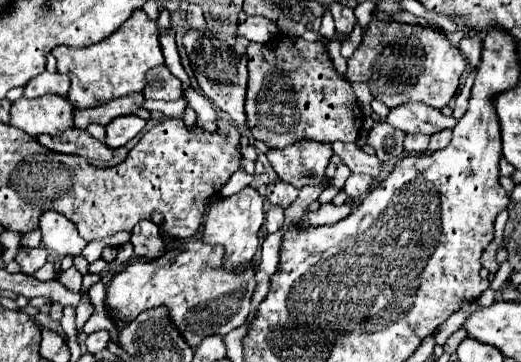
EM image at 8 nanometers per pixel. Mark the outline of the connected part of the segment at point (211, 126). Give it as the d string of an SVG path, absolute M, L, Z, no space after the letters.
M189 86L185 90L185 100L187 104L197 112L197 124L205 130L205 132L215 132L217 130L217 112L213 108L213 104L203 98L201 94L197 94L197 90L193 86Z

